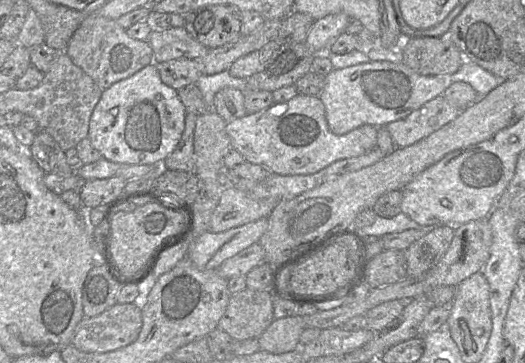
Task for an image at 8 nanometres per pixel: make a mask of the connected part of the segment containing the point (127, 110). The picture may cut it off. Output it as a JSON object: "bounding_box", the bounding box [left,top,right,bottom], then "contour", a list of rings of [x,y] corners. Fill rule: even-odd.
{"bounding_box":[87,62,186,166],"contour":[[[153,62],[102,91],[90,117],[87,138],[108,161],[161,166],[181,139],[186,113],[177,90],[163,83],[158,64]]]}

